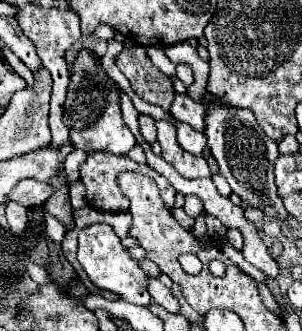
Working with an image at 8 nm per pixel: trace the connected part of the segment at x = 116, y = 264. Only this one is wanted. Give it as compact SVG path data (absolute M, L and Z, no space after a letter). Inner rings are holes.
M91 224L79 232L79 248L77 248L77 260L87 272L89 280L99 288L111 290L125 302L147 307L152 299L147 292L147 276L139 268L137 260L133 260L127 252L127 248L121 246L117 234L109 224Z

